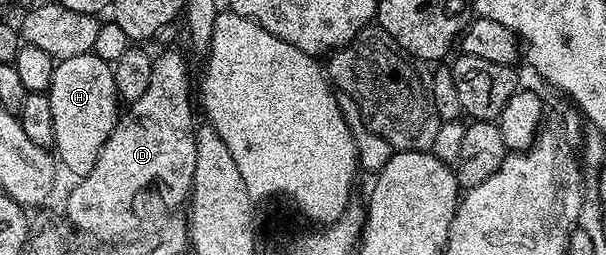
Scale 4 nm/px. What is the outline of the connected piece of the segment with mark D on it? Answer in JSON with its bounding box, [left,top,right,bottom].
[67,51,197,235]

